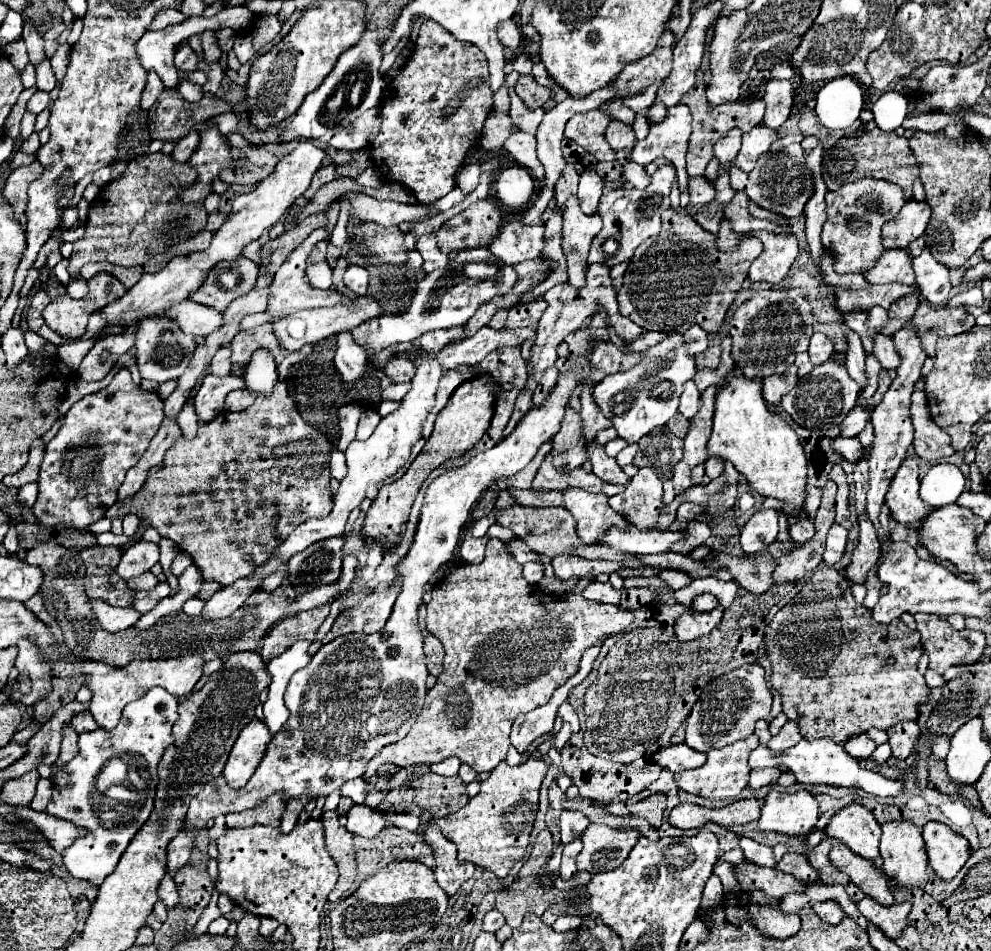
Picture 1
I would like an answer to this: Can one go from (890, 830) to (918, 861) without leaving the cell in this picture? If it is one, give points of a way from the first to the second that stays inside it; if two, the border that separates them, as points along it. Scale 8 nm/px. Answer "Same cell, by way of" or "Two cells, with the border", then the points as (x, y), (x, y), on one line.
Same cell, by way of (909, 841)

